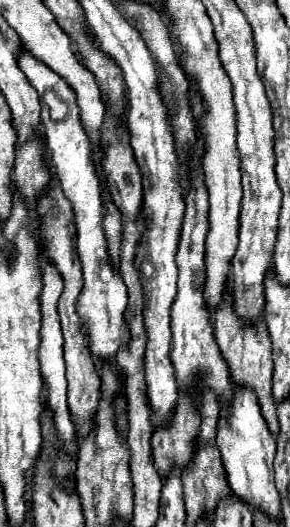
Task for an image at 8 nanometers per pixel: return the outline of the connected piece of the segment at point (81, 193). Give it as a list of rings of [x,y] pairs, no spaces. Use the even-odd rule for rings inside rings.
[[[26,49],[20,51],[18,67],[28,77],[30,85],[40,95],[42,105],[42,125],[46,131],[46,143],[48,153],[52,157],[54,169],[58,173],[58,179],[62,183],[64,195],[70,199],[78,229],[78,255],[84,267],[84,289],[78,297],[78,313],[86,321],[88,331],[88,345],[94,355],[94,359],[112,359],[120,345],[128,343],[128,323],[124,321],[124,311],[128,305],[128,293],[126,285],[118,271],[112,271],[112,259],[108,259],[108,241],[102,229],[104,219],[104,201],[102,201],[102,181],[98,177],[98,171],[94,169],[88,173],[88,167],[94,167],[94,153],[90,139],[80,123],[80,107],[76,103],[76,93],[72,87],[54,73],[46,63],[36,61],[34,55],[30,55]]]

